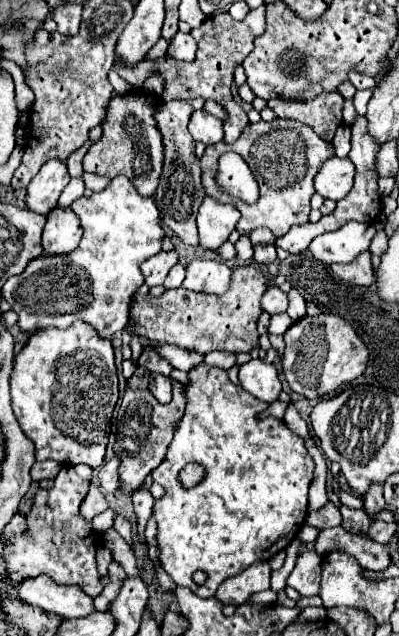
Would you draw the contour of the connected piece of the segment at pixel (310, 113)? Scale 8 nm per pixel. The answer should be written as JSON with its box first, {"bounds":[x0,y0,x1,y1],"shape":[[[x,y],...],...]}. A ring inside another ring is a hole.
{"bounds":[268,93,344,141],"shape":[[[322,93],[308,103],[272,99],[268,107],[282,119],[298,119],[312,127],[326,141],[334,139],[338,125],[343,124],[342,110],[344,98],[340,93]]]}

